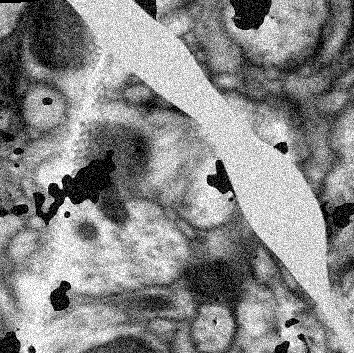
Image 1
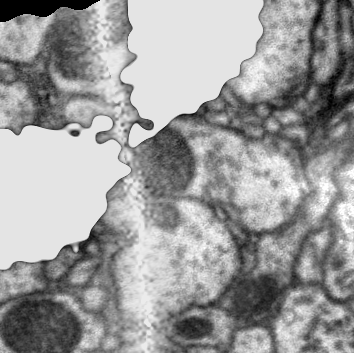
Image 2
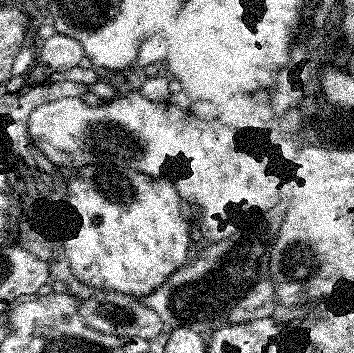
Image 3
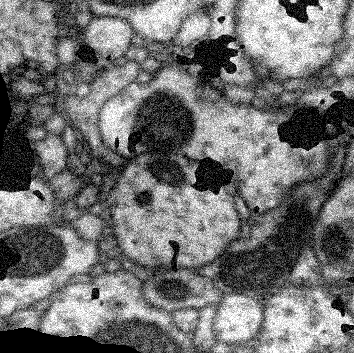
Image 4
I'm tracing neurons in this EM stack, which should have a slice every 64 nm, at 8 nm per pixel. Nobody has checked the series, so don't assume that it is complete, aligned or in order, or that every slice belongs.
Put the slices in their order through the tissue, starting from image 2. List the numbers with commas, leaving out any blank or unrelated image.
2, 1, 4, 3

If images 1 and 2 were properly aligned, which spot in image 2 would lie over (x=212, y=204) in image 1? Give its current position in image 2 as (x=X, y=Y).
(x=260, y=208)

